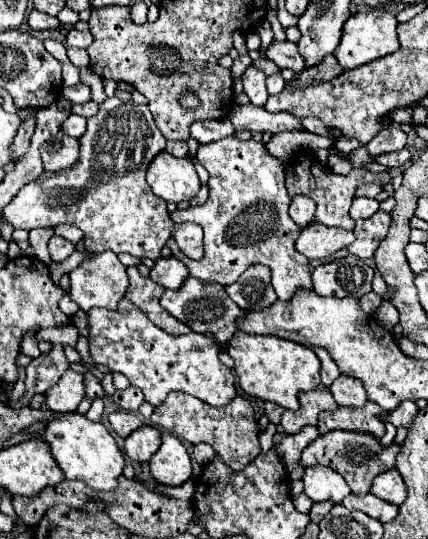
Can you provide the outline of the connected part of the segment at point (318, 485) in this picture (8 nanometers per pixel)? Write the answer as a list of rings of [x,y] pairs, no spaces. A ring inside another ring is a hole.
[[[316,465],[312,469],[304,471],[304,493],[314,501],[330,501],[334,505],[340,505],[346,495],[350,495],[348,483],[334,471],[324,465]]]

